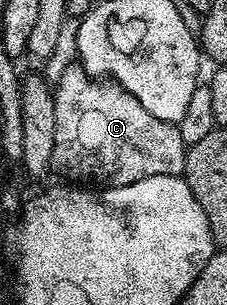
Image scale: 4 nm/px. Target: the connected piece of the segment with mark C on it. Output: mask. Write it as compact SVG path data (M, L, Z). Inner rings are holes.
M81 65L69 67L56 81L54 92L54 108L56 109L56 137L54 138L54 162L53 166L58 167L67 175L67 180L78 185L93 185L98 189L108 187L119 187L120 185L132 185L132 181L144 181L144 177L160 177L161 175L182 175L186 170L186 153L188 145L180 137L177 126L168 121L160 121L160 117L152 117L132 93L128 93L118 83L113 81L103 81L101 78L92 76Z

